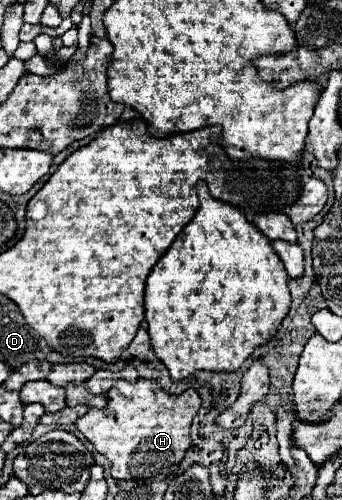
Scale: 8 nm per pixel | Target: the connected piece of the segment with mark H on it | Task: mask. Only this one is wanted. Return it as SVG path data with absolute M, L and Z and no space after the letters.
M117 380L107 394L107 406L103 410L91 408L77 420L77 428L99 454L111 460L111 476L115 480L149 480L169 466L181 464L191 446L189 428L199 408L201 398L193 388L181 396L171 396L155 380Z

